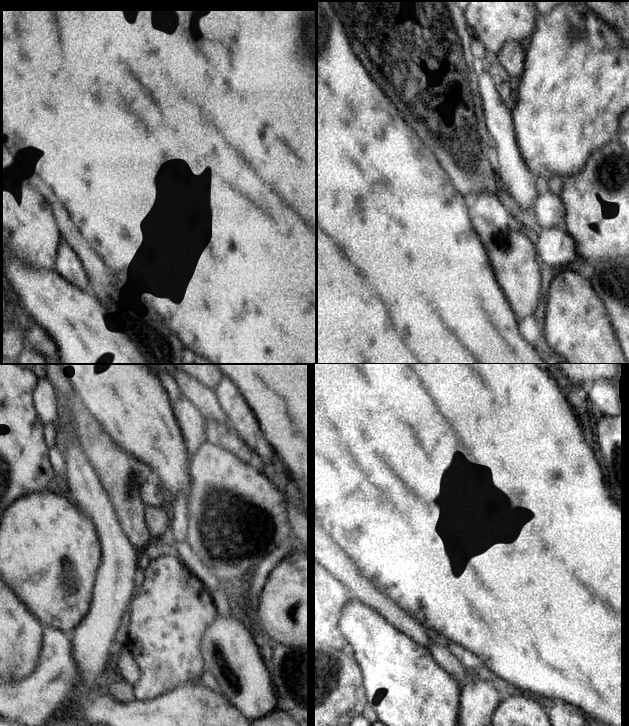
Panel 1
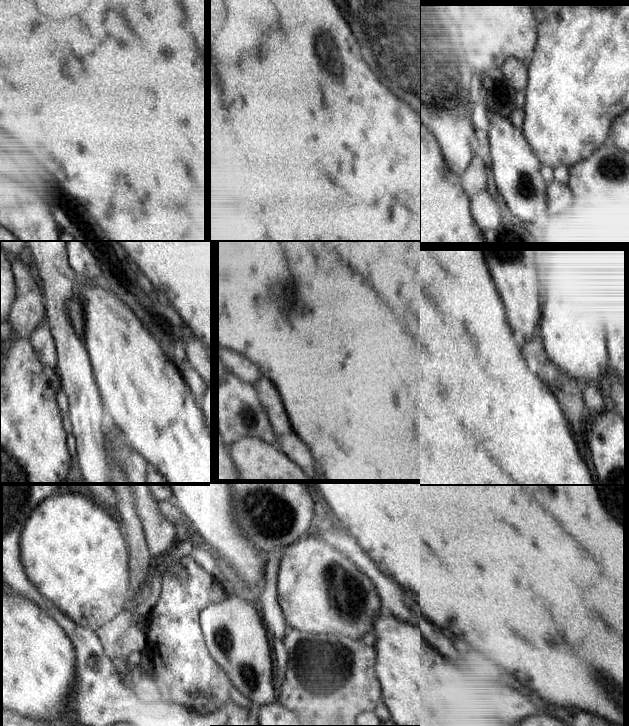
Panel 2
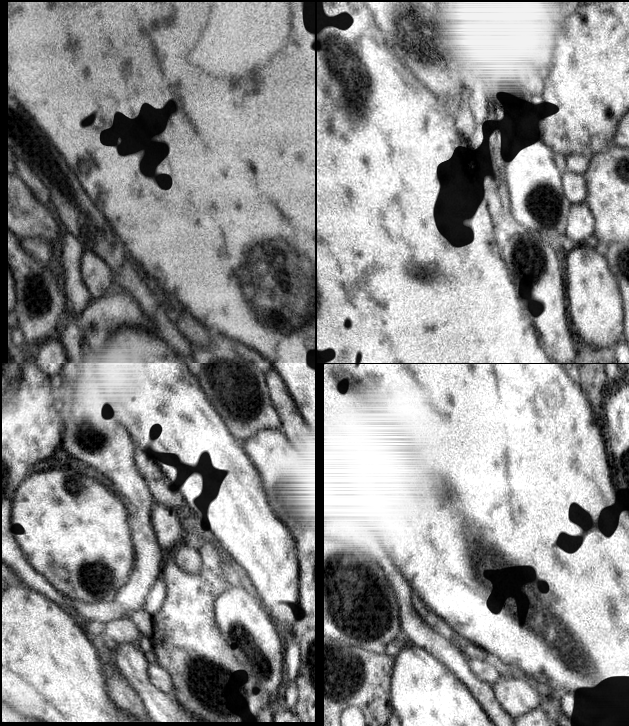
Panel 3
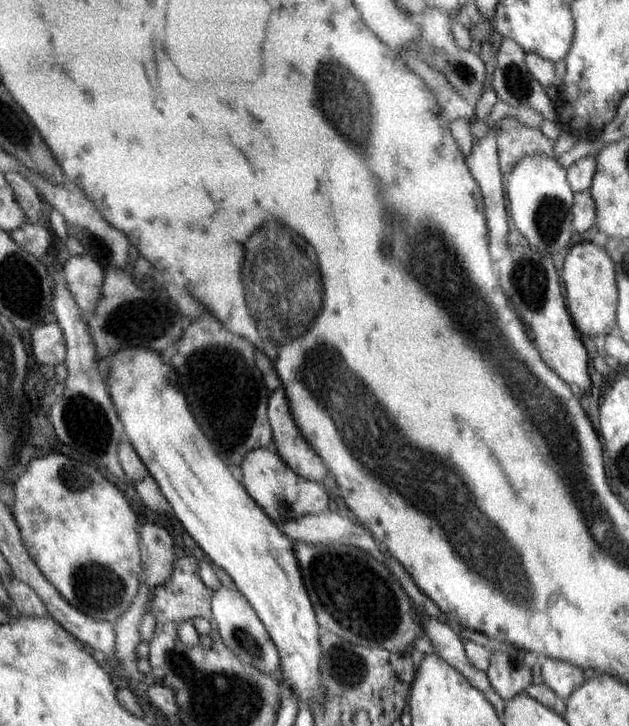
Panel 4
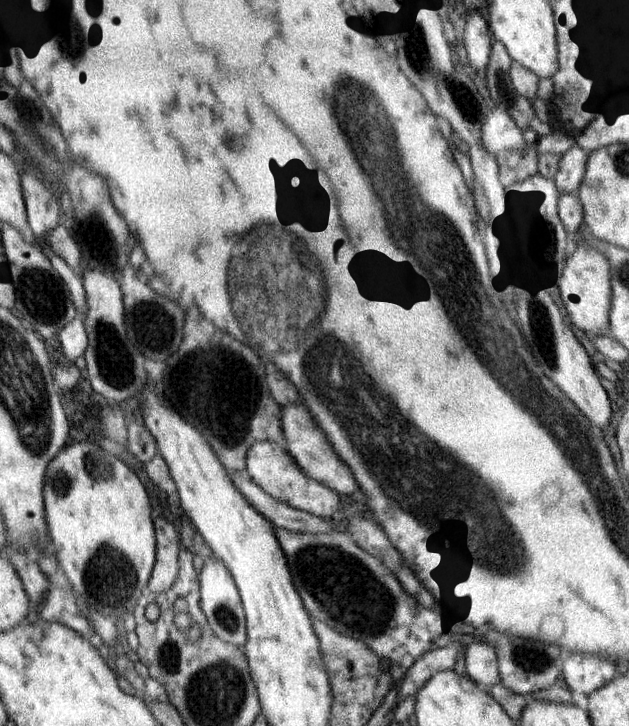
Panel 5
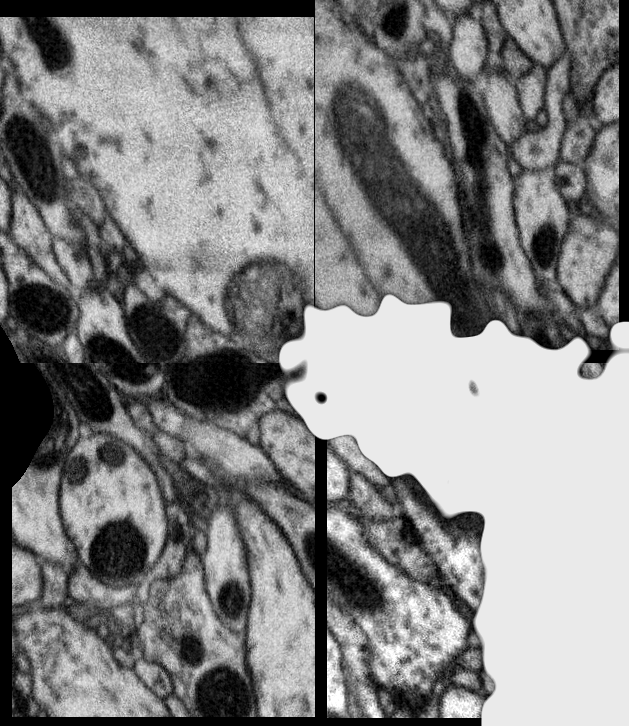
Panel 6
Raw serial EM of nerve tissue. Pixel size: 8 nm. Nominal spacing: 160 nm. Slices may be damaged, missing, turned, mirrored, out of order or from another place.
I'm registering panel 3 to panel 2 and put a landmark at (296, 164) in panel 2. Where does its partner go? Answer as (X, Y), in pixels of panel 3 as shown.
(293, 157)

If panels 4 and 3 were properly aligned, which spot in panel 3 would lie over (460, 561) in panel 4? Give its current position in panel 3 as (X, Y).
(470, 569)

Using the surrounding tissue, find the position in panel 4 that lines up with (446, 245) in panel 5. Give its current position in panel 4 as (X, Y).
(438, 240)

